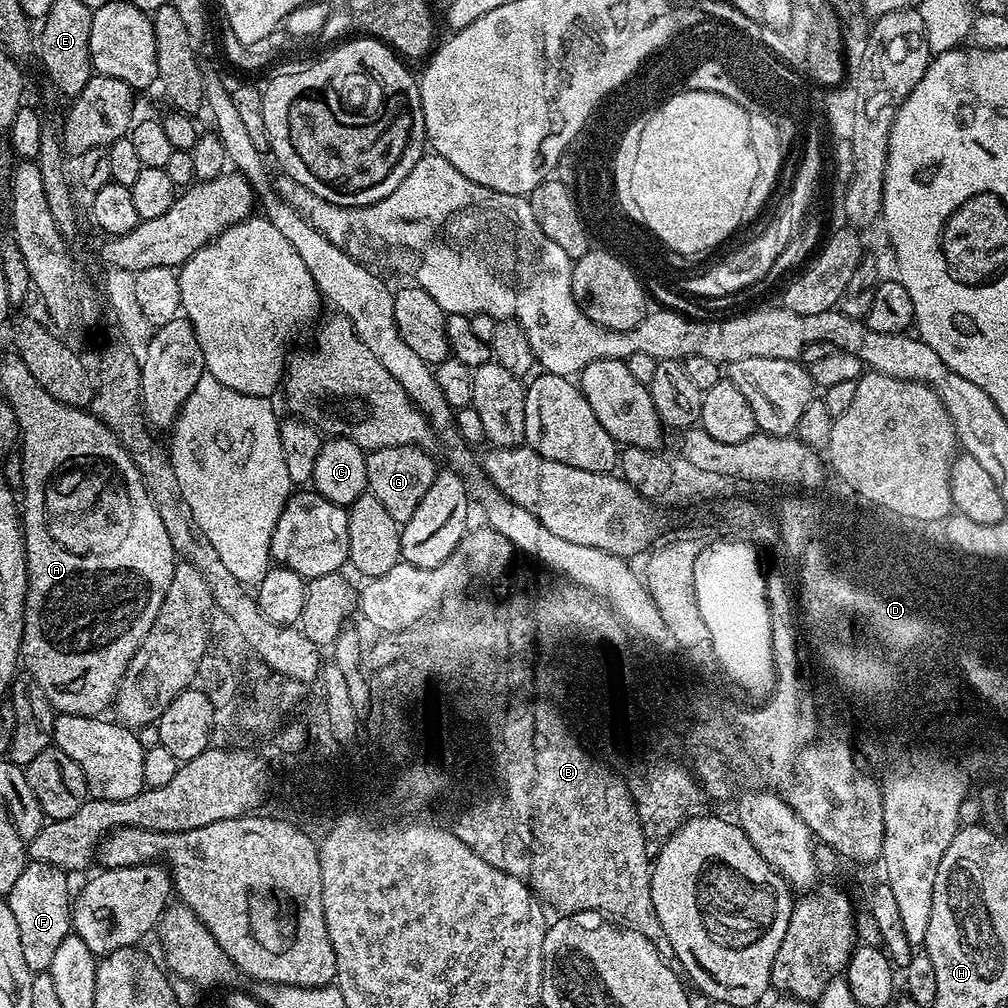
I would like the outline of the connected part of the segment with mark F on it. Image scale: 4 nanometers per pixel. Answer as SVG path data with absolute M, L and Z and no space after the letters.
M33 860L25 863L18 882L6 897L10 914L18 922L18 938L22 938L22 955L26 957L26 966L33 974L47 972L50 962L54 962L54 950L72 932L70 896L68 900L69 873L55 868L46 862Z

